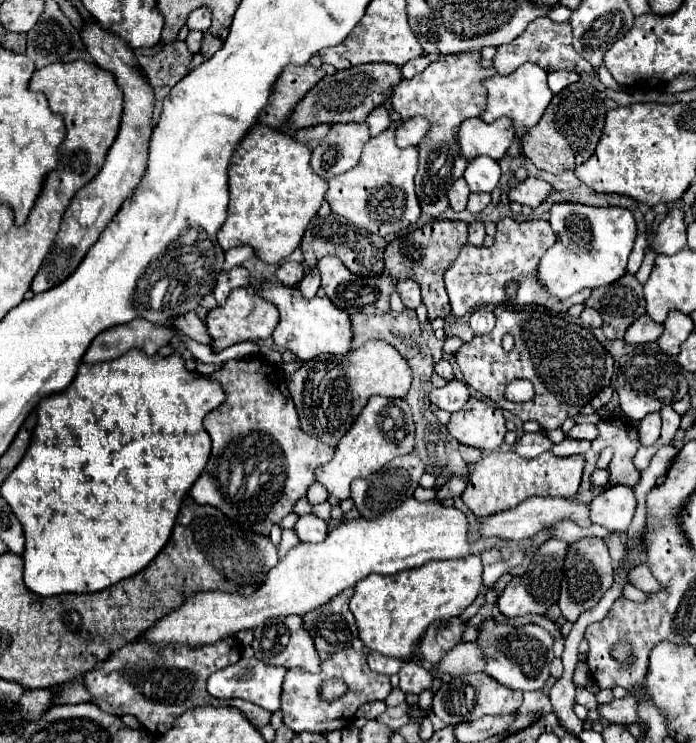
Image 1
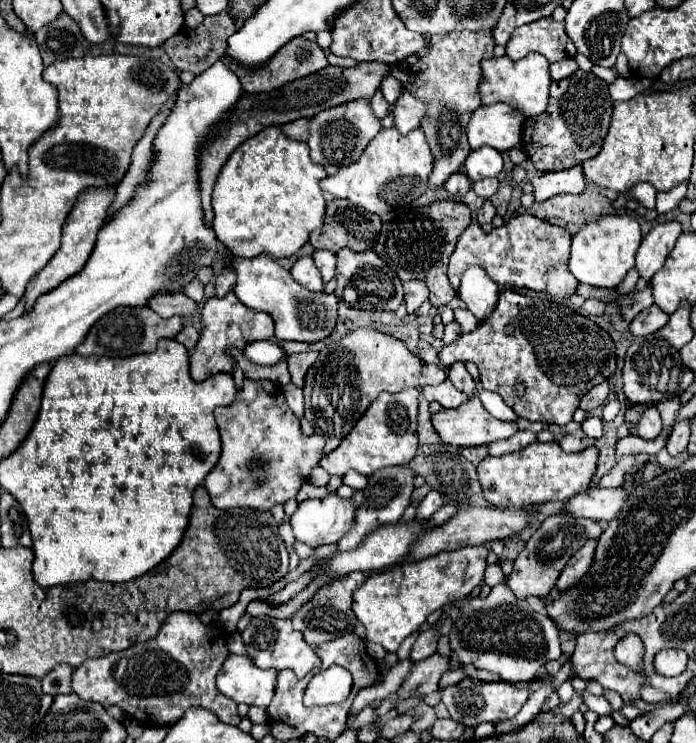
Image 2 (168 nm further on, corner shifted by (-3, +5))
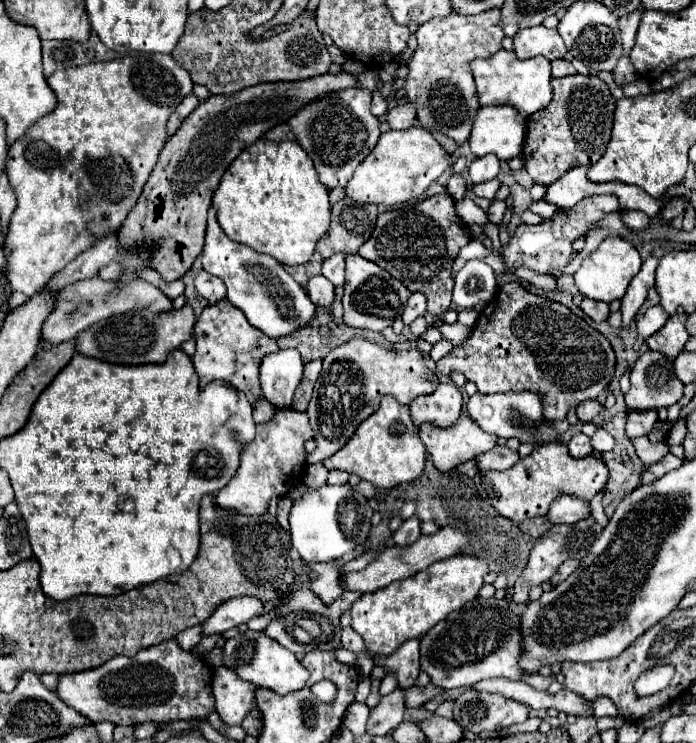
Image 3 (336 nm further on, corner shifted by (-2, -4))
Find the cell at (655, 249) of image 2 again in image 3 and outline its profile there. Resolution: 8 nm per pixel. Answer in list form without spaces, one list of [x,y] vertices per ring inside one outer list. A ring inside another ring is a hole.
[[[648,256],[642,262],[640,272],[632,278],[626,296],[622,298],[622,328],[628,328],[634,320],[636,320],[636,312],[640,310],[640,306],[646,300],[648,290],[654,286],[654,274],[656,274],[656,266],[658,266],[658,258]]]

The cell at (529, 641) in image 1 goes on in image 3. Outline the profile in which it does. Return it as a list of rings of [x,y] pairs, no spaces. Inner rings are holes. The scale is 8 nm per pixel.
[[[474,598],[448,618],[438,622],[430,632],[420,638],[420,668],[430,676],[430,682],[438,688],[464,688],[486,678],[508,678],[520,680],[522,670],[518,668],[518,656],[522,652],[520,618],[508,608],[506,600],[496,598]]]

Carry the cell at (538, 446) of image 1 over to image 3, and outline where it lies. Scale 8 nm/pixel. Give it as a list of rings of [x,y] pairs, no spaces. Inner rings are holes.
[[[494,446],[492,450],[476,456],[480,470],[508,470],[518,460],[520,460],[518,452],[512,452],[506,446]]]

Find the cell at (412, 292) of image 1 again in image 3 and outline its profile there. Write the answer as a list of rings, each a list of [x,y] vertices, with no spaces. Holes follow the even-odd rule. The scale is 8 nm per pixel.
[[[416,292],[410,296],[404,312],[402,312],[402,322],[408,326],[412,320],[416,320],[418,316],[422,316],[426,312],[426,300],[422,292]]]

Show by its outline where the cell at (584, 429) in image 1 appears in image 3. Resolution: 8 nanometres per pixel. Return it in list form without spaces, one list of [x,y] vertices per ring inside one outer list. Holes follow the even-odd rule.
[[[598,428],[592,436],[592,448],[598,452],[610,452],[614,448],[614,438],[604,428]]]

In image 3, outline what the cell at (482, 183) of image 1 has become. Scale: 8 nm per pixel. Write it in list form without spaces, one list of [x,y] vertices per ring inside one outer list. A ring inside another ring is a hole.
[[[488,154],[488,156],[476,158],[476,160],[470,164],[472,184],[478,184],[478,182],[486,182],[486,180],[496,178],[498,170],[500,170],[500,160],[498,160],[496,156]]]

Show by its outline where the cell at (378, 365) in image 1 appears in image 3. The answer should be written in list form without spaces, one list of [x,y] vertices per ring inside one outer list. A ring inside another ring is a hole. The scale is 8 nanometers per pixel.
[[[352,338],[334,348],[322,360],[322,372],[314,384],[314,394],[306,410],[316,440],[316,450],[308,454],[306,462],[316,464],[338,452],[352,438],[356,428],[378,410],[382,396],[392,394],[400,404],[410,404],[416,396],[432,394],[438,384],[438,376],[426,366],[422,352],[416,348],[396,352],[362,338]]]

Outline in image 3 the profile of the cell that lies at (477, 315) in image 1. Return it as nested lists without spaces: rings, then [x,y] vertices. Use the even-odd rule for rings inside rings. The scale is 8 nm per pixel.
[[[468,260],[456,272],[454,304],[458,308],[474,308],[480,300],[488,302],[494,296],[494,286],[494,270],[482,260]]]

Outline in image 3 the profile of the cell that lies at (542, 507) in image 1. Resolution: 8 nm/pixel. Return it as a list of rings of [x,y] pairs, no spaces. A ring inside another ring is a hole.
[[[444,526],[440,528],[436,534],[432,536],[420,536],[414,544],[410,546],[388,546],[384,552],[380,552],[376,556],[376,560],[372,560],[364,570],[358,570],[358,572],[340,572],[340,588],[344,590],[352,590],[352,592],[360,592],[360,594],[366,594],[366,592],[376,592],[380,588],[386,588],[388,584],[396,582],[396,580],[404,580],[404,578],[410,578],[414,576],[416,572],[420,570],[426,570],[430,564],[438,562],[438,560],[444,560],[448,556],[454,556],[458,552],[462,552],[462,548],[468,546],[468,538],[458,532],[456,528],[450,528],[450,526]]]

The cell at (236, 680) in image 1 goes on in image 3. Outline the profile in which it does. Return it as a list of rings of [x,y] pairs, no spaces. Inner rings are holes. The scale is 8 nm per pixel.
[[[220,666],[214,672],[212,694],[216,702],[216,712],[226,724],[242,724],[244,716],[254,706],[254,692],[256,686],[240,680],[236,672],[230,672],[228,668]]]

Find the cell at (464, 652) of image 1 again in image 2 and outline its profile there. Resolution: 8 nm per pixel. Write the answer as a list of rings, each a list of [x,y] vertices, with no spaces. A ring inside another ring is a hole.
[[[431,655],[423,661],[417,661],[411,669],[411,673],[407,675],[403,687],[399,689],[399,697],[405,699],[409,695],[419,695],[419,693],[433,693],[437,691],[437,683],[441,679],[441,675],[451,667],[449,657],[445,655]]]

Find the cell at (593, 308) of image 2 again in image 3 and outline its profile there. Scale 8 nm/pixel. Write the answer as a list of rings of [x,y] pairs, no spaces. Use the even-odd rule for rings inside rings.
[[[584,298],[580,308],[594,320],[594,322],[604,322],[610,314],[608,310],[608,304],[606,302],[596,302],[596,300],[590,300],[590,298]]]

